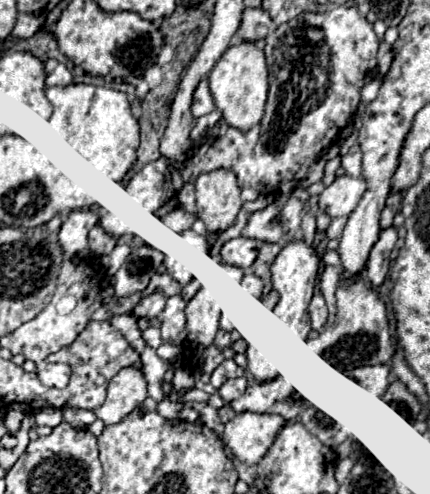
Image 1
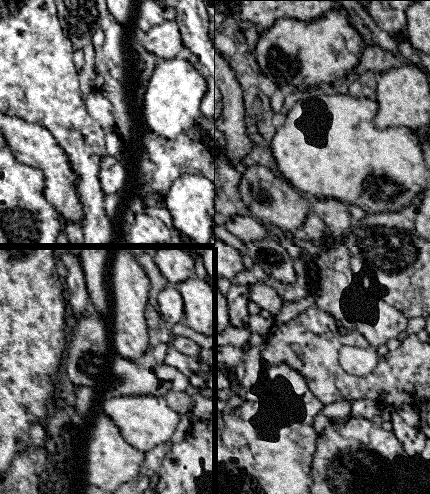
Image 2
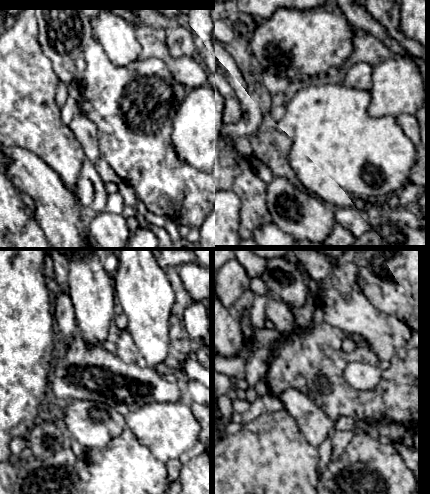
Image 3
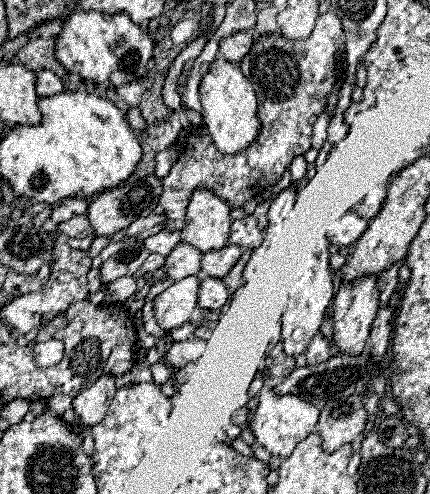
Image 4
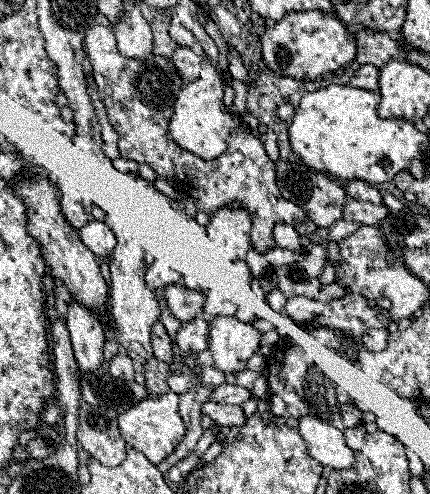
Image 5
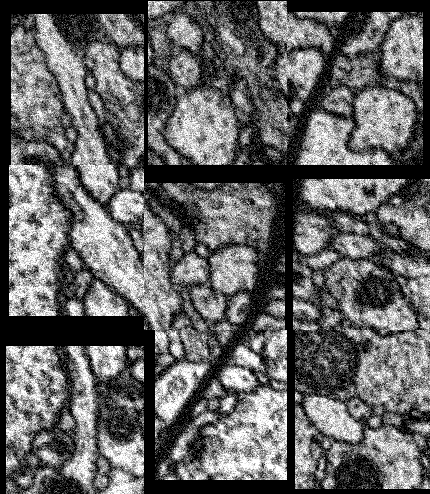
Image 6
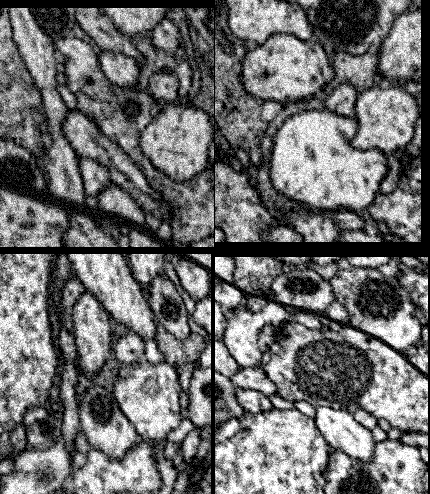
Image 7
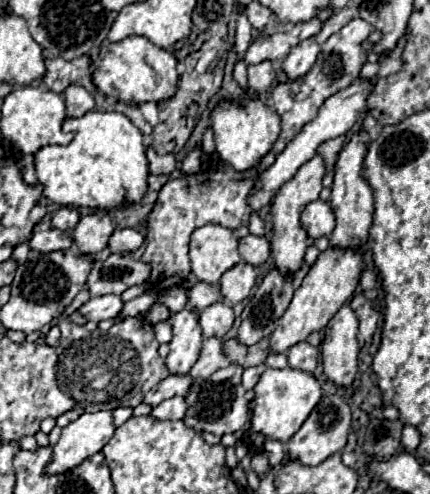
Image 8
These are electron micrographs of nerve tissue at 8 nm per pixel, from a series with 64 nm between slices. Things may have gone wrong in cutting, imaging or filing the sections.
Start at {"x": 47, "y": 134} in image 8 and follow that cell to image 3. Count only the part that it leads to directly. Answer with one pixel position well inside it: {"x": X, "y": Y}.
{"x": 398, "y": 84}

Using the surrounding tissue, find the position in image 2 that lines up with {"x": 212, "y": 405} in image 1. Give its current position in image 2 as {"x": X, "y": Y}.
{"x": 189, "y": 396}

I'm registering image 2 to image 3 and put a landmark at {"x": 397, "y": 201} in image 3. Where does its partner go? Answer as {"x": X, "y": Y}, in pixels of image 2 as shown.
{"x": 401, "y": 214}

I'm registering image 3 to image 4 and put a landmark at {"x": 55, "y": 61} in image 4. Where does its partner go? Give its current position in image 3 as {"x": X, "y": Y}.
{"x": 347, "y": 58}

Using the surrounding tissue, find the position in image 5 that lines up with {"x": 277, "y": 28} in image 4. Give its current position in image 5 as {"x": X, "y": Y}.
{"x": 150, "y": 41}

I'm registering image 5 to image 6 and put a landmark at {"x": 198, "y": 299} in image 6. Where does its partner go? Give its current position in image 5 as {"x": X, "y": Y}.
{"x": 171, "y": 302}

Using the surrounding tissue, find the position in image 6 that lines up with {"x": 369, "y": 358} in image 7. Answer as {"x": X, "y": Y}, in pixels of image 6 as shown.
{"x": 361, "y": 344}

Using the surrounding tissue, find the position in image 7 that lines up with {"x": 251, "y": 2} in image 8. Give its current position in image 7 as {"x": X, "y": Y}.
{"x": 172, "y": 16}

